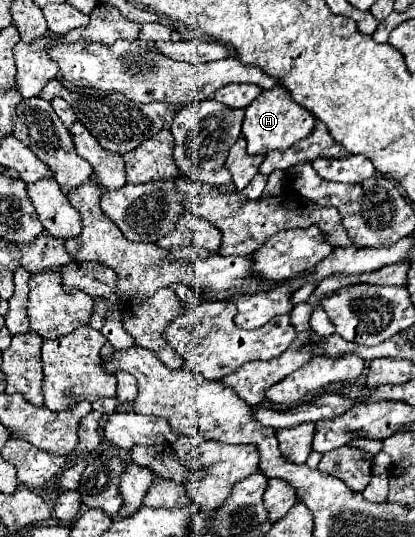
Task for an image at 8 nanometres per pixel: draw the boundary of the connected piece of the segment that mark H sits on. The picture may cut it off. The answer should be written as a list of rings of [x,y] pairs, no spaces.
[[[275,86],[271,90],[265,90],[247,110],[243,118],[243,134],[247,140],[247,152],[251,156],[265,156],[273,150],[287,150],[295,142],[307,138],[315,130],[315,118],[305,110],[303,106],[297,106],[293,102],[291,94],[283,86]]]

